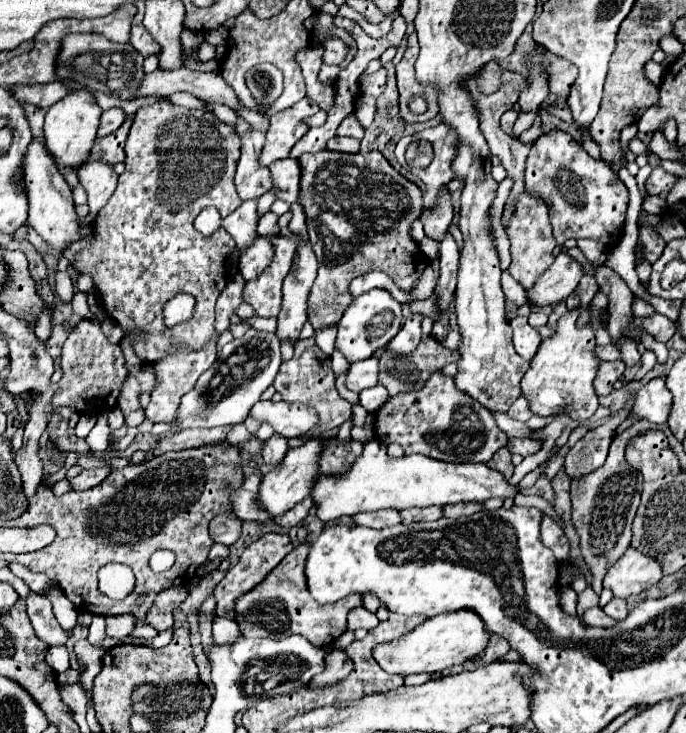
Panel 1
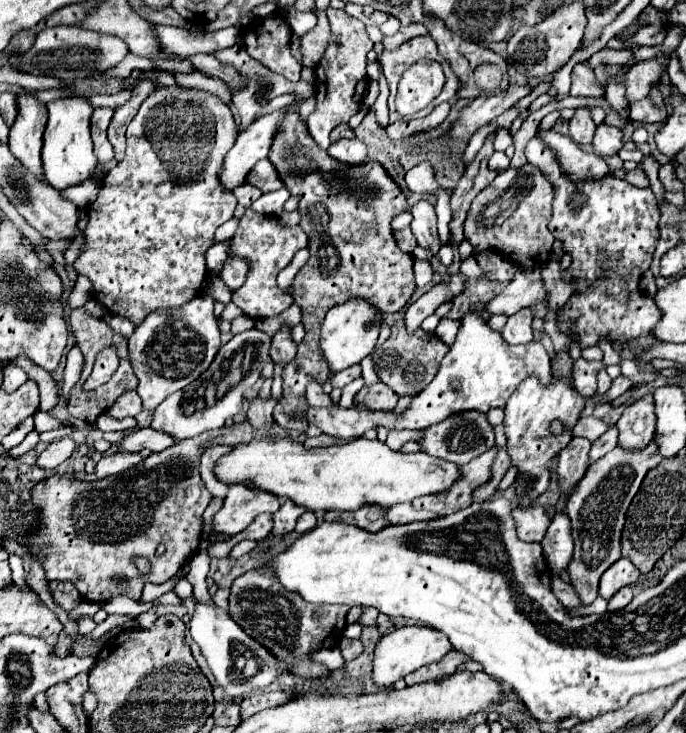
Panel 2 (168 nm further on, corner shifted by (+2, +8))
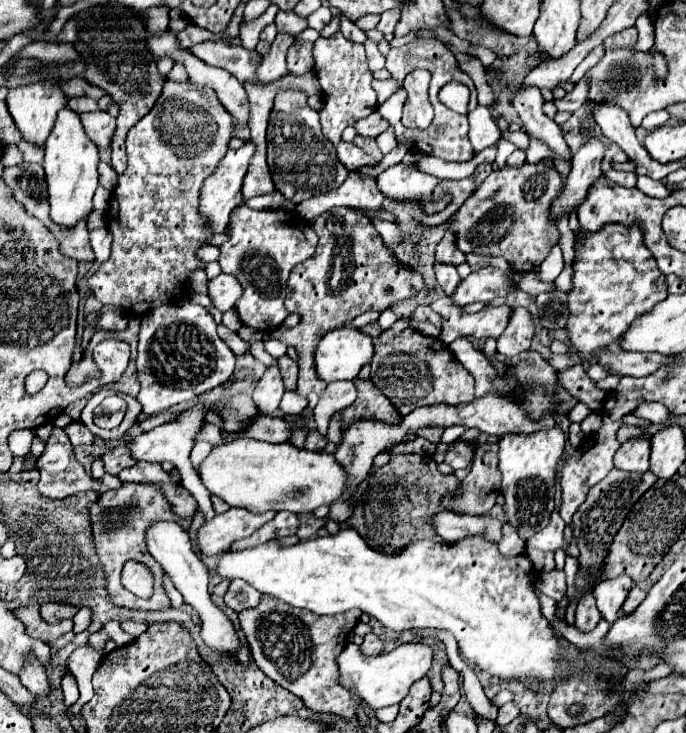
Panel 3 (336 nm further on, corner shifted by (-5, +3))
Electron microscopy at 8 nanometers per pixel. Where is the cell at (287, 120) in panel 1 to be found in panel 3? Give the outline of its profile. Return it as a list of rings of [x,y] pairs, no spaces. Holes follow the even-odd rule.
[[[247,142],[247,144],[243,144],[237,150],[229,150],[227,156],[219,162],[215,174],[205,180],[203,190],[201,190],[199,210],[201,210],[201,214],[207,216],[211,232],[221,234],[227,228],[227,224],[229,224],[229,214],[233,212],[233,208],[237,208],[239,204],[243,204],[241,184],[243,184],[243,176],[247,174],[247,164],[251,160],[251,154],[255,154],[255,150],[257,150],[257,146],[253,142]]]

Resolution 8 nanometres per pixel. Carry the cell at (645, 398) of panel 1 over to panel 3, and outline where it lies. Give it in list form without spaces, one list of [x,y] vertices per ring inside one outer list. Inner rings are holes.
[[[651,438],[649,440],[627,440],[615,454],[615,468],[629,472],[645,472],[649,468]]]

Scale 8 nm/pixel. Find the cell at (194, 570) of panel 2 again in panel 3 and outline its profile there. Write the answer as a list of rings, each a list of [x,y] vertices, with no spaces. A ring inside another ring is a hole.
[[[229,378],[227,382],[223,382],[221,386],[213,388],[211,392],[203,392],[203,396],[199,396],[189,408],[185,408],[183,412],[177,414],[175,420],[171,422],[165,422],[163,426],[157,426],[153,428],[151,432],[143,432],[141,436],[137,436],[135,440],[131,440],[131,456],[135,460],[147,460],[147,462],[159,462],[159,458],[165,458],[169,460],[171,464],[175,464],[175,468],[179,468],[181,472],[181,478],[183,478],[183,486],[191,492],[191,496],[195,496],[197,504],[199,504],[199,510],[203,512],[205,520],[211,520],[215,516],[213,508],[211,508],[211,496],[209,492],[205,490],[205,486],[201,484],[201,478],[193,472],[193,466],[191,466],[191,460],[189,460],[189,454],[195,446],[195,440],[197,440],[197,434],[201,432],[201,428],[205,426],[205,414],[209,410],[215,410],[217,412],[217,404],[219,404],[219,398],[223,398],[229,388],[233,386],[233,378]]]

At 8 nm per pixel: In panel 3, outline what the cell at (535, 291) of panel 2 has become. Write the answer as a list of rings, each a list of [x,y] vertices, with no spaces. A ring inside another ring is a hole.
[[[437,298],[435,302],[431,302],[431,308],[443,316],[443,330],[439,338],[449,344],[461,336],[499,338],[503,328],[507,328],[507,320],[511,320],[513,306],[485,306],[477,314],[463,316],[461,308],[451,304],[449,298]]]

